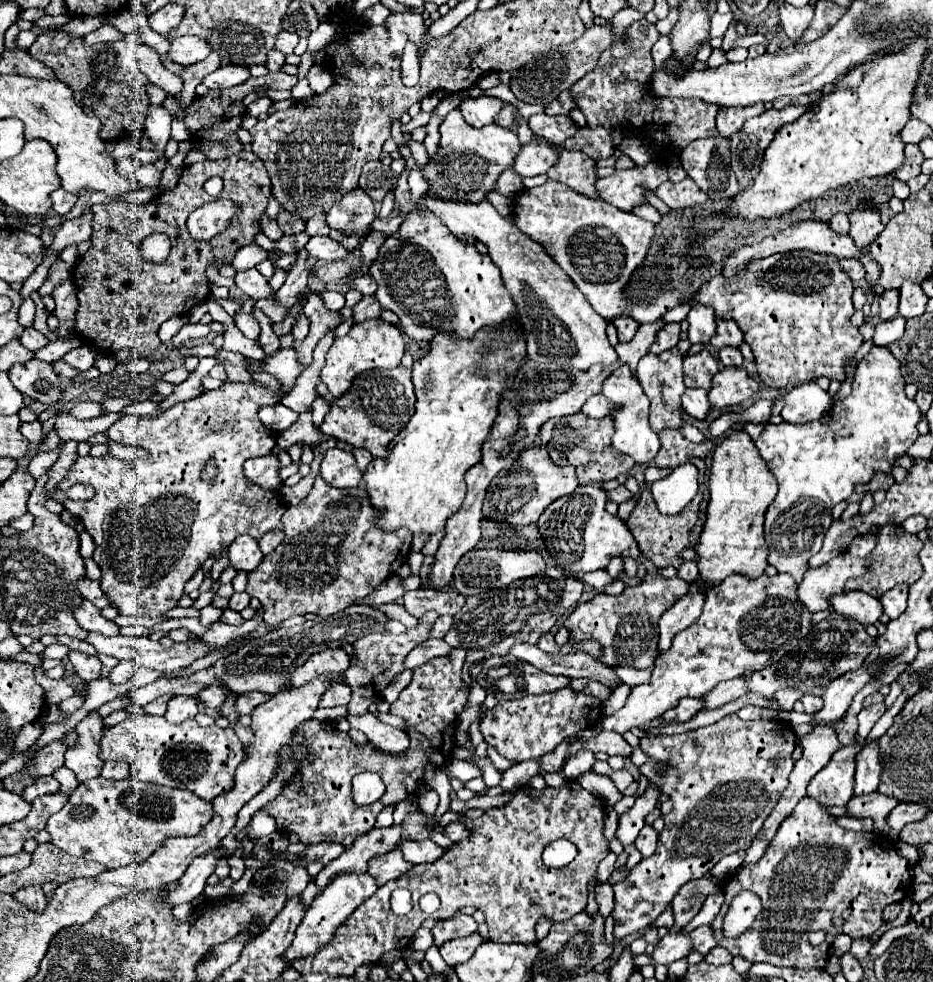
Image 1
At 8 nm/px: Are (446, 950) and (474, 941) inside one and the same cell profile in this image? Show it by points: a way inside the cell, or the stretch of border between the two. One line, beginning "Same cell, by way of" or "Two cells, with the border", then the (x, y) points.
Same cell, by way of (460, 944)

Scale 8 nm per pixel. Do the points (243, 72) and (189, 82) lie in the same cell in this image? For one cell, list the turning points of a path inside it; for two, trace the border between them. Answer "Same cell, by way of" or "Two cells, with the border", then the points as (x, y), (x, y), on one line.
Two cells, with the border (202, 85), (203, 79), (207, 75), (209, 75), (209, 73), (213, 73), (213, 71), (216, 71), (220, 66)

